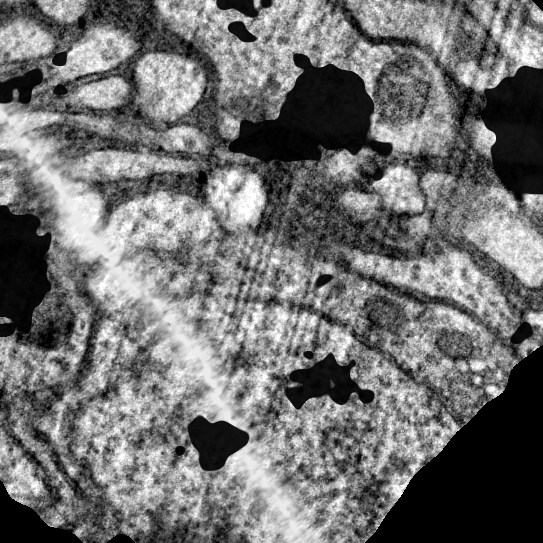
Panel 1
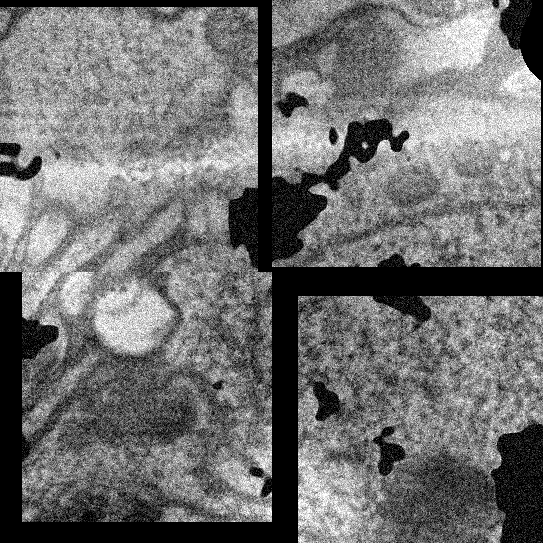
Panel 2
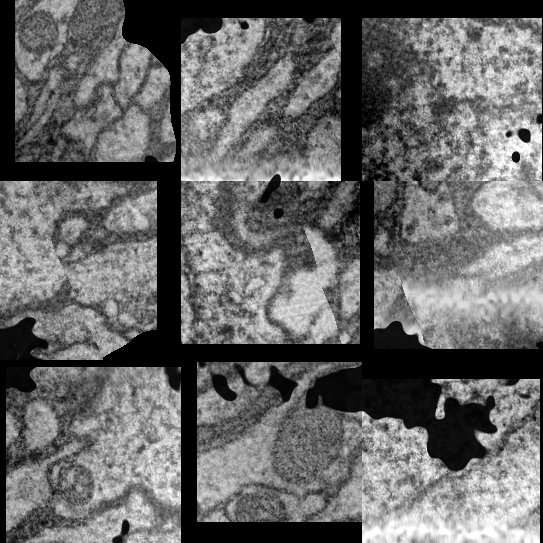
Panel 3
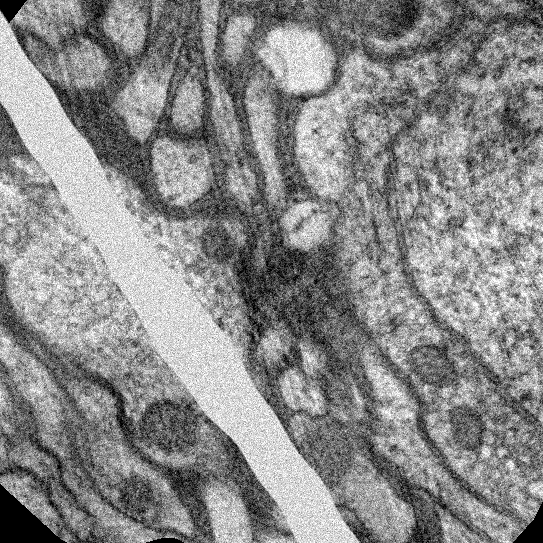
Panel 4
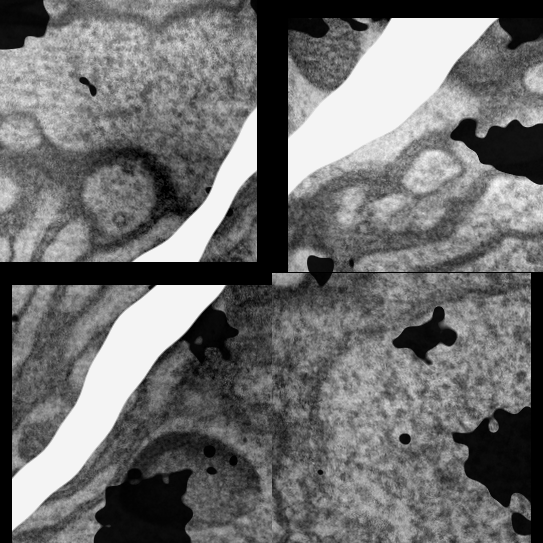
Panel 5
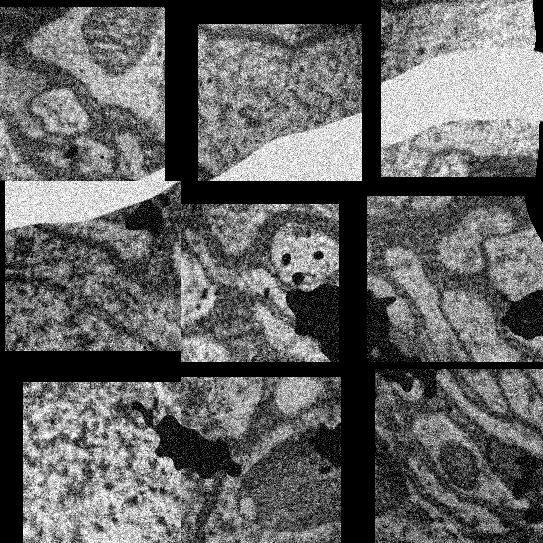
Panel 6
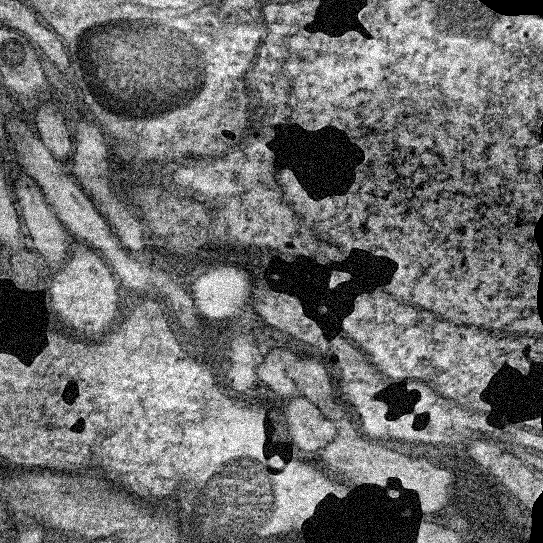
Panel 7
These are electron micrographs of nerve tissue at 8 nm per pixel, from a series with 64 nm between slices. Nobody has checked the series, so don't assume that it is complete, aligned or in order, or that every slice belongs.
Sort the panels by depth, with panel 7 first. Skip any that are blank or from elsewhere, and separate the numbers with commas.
7, 5, 6, 1, 4, 2, 3

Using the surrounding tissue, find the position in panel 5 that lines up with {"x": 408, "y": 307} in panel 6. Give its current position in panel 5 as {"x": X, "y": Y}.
{"x": 44, "y": 253}

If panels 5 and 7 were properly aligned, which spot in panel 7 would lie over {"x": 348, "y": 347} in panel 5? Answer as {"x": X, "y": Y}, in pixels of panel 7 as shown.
{"x": 301, "y": 220}

